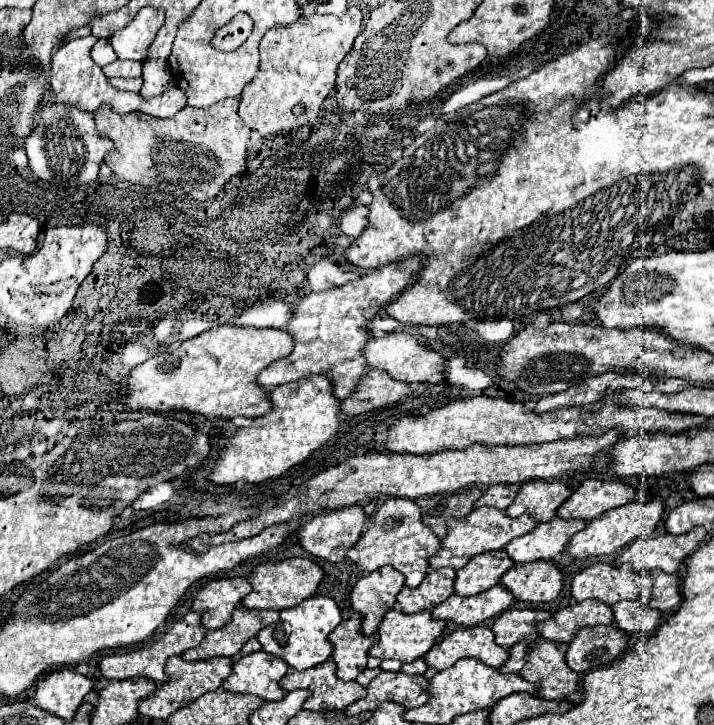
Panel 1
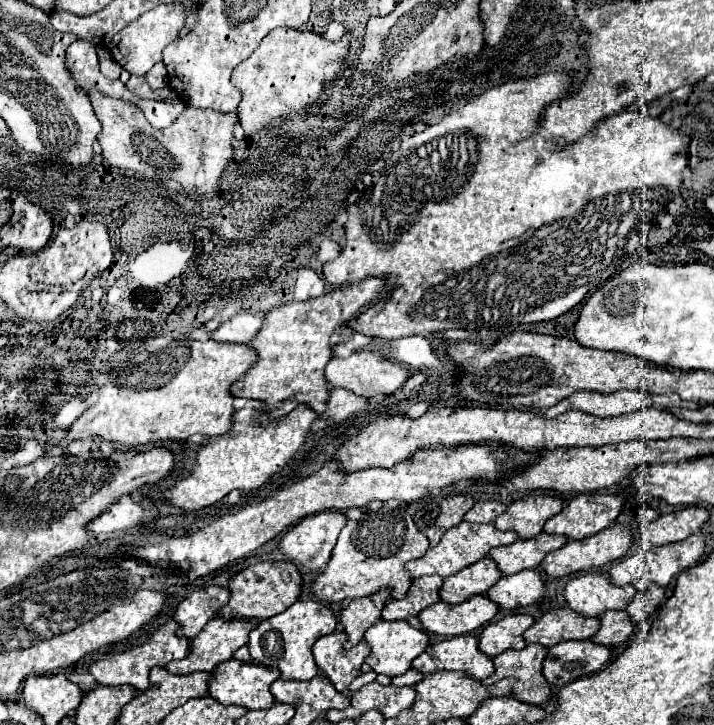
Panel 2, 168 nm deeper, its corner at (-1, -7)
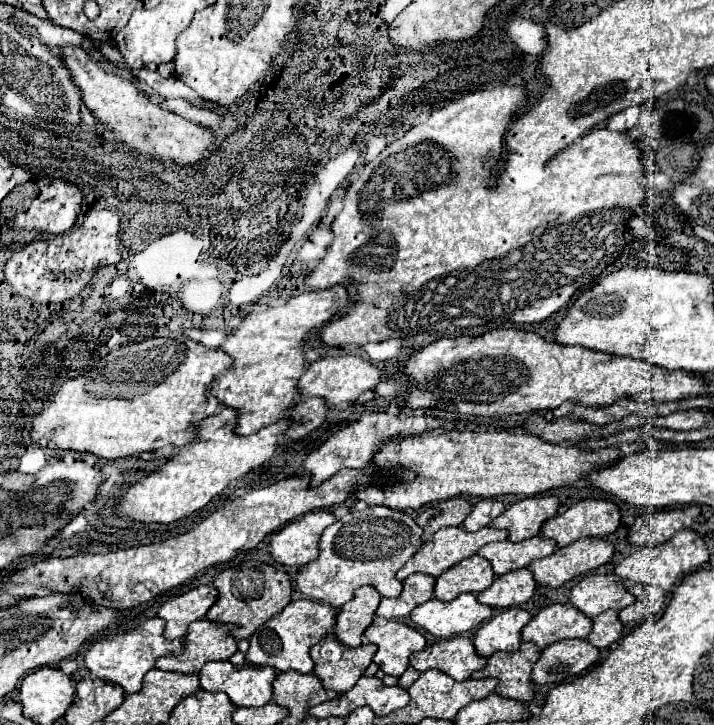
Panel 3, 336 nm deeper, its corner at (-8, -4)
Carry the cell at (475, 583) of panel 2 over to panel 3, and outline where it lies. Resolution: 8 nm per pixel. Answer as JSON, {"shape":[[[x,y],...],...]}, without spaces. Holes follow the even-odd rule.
{"shape":[[[475,554],[475,556],[461,560],[453,568],[449,568],[447,572],[443,572],[435,580],[433,594],[437,600],[449,602],[449,600],[457,598],[457,594],[461,594],[461,592],[479,594],[479,592],[487,590],[491,586],[493,578],[495,578],[495,574],[491,570],[489,560]]]}

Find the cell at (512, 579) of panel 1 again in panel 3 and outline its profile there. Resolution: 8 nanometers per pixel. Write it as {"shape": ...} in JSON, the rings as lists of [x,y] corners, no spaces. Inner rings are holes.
{"shape":[[[521,568],[509,574],[497,576],[487,590],[477,594],[477,600],[485,606],[509,608],[509,606],[519,606],[527,602],[533,596],[533,592],[535,592],[533,574],[527,568]]]}

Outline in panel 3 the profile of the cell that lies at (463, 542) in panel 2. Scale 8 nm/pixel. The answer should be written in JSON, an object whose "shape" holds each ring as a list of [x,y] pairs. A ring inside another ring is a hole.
{"shape":[[[487,526],[487,528],[481,528],[477,532],[465,532],[463,528],[441,528],[437,534],[433,534],[431,542],[423,544],[415,556],[411,556],[407,560],[407,564],[397,572],[399,580],[405,580],[409,574],[415,574],[415,572],[421,572],[421,574],[429,574],[433,578],[441,576],[445,570],[449,570],[453,564],[457,564],[459,560],[463,558],[469,558],[473,556],[481,546],[489,544],[489,542],[501,542],[501,540],[507,540],[507,532],[505,530],[497,530],[493,526]]]}

